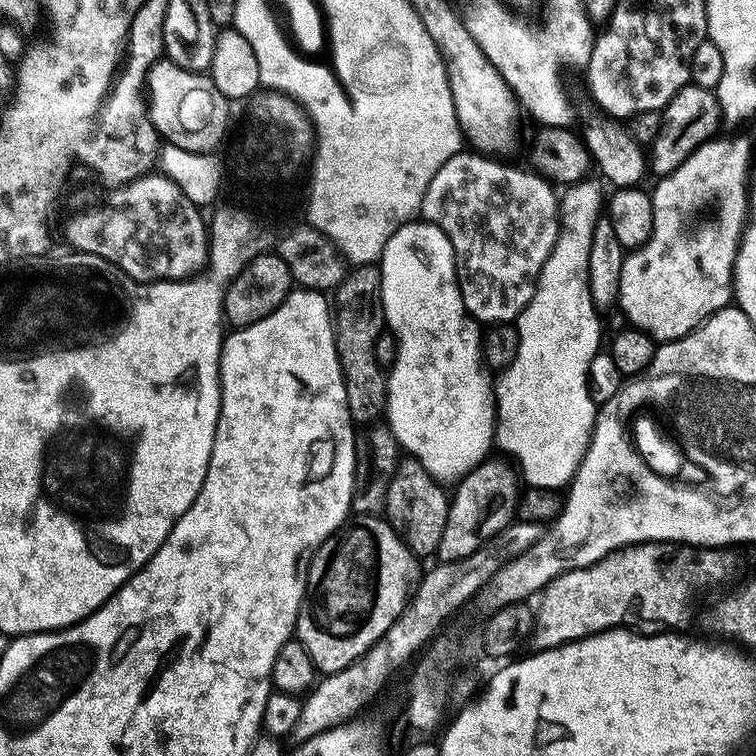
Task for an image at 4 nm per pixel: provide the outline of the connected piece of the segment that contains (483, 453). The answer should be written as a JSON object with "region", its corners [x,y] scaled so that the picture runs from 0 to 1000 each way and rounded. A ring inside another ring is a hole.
{"region":[[[541,294],[530,299],[511,320],[508,333],[500,345],[503,356],[503,393],[508,406],[508,422],[512,433],[525,450],[525,460],[521,475],[517,478],[519,492],[512,493],[513,500],[513,538],[511,541],[511,561],[521,574],[521,579],[529,587],[530,594],[541,604],[549,606],[556,615],[563,620],[574,634],[583,638],[607,638],[618,624],[626,624],[631,616],[647,607],[653,593],[653,578],[656,575],[656,521],[653,517],[652,499],[646,499],[646,492],[640,488],[640,471],[635,467],[635,438],[636,430],[627,419],[619,415],[614,396],[608,388],[610,366],[606,364],[606,345],[603,332],[590,312],[587,306],[578,296],[565,294]]]}

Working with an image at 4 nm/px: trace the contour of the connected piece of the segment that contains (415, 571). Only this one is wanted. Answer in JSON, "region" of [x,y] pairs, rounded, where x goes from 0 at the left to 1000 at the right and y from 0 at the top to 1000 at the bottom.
{"region":[[[497,680],[471,683],[462,687],[454,702],[444,704],[431,717],[426,717],[423,726],[414,733],[413,746],[407,751],[407,782],[402,786],[402,800],[397,804],[397,811],[392,819],[392,835],[389,837],[390,845],[396,847],[397,852],[410,865],[419,890],[438,892],[463,881],[476,868],[481,868],[484,860],[489,860],[489,854],[495,854],[495,849],[500,849],[505,844],[505,839],[511,839],[511,833],[516,833],[516,828],[521,828],[521,823],[532,812],[536,802],[540,800],[550,774],[556,771],[558,761],[556,746],[557,742],[534,721],[534,713],[521,702],[512,687],[504,685]]]}

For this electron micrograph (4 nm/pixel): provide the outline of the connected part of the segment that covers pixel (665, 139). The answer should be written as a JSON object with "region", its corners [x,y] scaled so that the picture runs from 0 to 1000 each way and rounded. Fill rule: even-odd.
{"region":[[[911,108],[877,144],[873,176],[860,192],[861,224],[864,220],[872,234],[882,233],[894,221],[902,220],[926,193],[943,184],[954,173],[952,164],[955,147],[946,120]]]}

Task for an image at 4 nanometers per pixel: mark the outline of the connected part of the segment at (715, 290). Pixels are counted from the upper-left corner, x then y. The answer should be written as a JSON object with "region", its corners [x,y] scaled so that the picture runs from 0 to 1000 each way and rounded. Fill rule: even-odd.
{"region":[[[915,304],[906,312],[862,312],[849,327],[832,332],[825,340],[821,357],[820,390],[817,407],[825,411],[829,427],[837,434],[844,434],[849,439],[856,439],[864,450],[869,452],[882,452],[896,450],[907,442],[913,442],[925,429],[938,423],[946,413],[964,406],[971,397],[971,361],[974,358],[974,335],[979,332],[981,315],[978,312],[919,312]]]}

